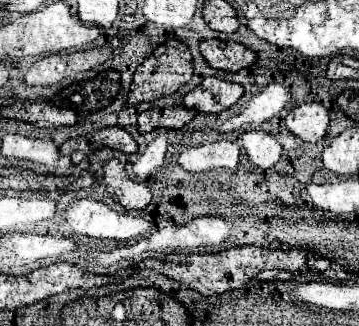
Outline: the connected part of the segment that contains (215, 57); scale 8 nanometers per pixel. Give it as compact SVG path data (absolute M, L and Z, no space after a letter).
M203 40L199 44L199 50L211 68L225 72L239 72L241 68L251 66L257 58L255 52L251 52L243 44L223 40Z

